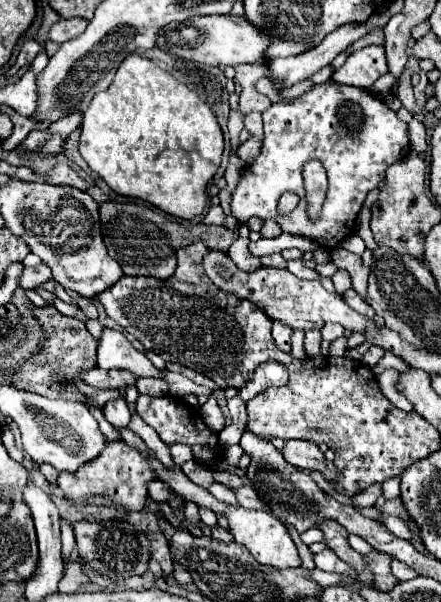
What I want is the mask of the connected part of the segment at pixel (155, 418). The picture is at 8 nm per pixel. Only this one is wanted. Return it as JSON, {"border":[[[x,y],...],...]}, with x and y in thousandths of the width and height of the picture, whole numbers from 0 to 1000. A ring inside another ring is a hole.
{"border":[[[317,654],[308,664],[308,684],[322,691],[322,698],[345,708],[358,724],[376,734],[376,738],[395,738],[395,734],[413,734],[426,738],[440,751],[440,764],[481,774],[490,767],[490,761],[503,757],[503,744],[494,738],[494,724],[485,718],[476,718],[454,691],[449,681],[431,678],[426,671],[417,671],[408,661],[395,664],[390,658],[367,658],[367,661],[345,661],[331,654]]]}

